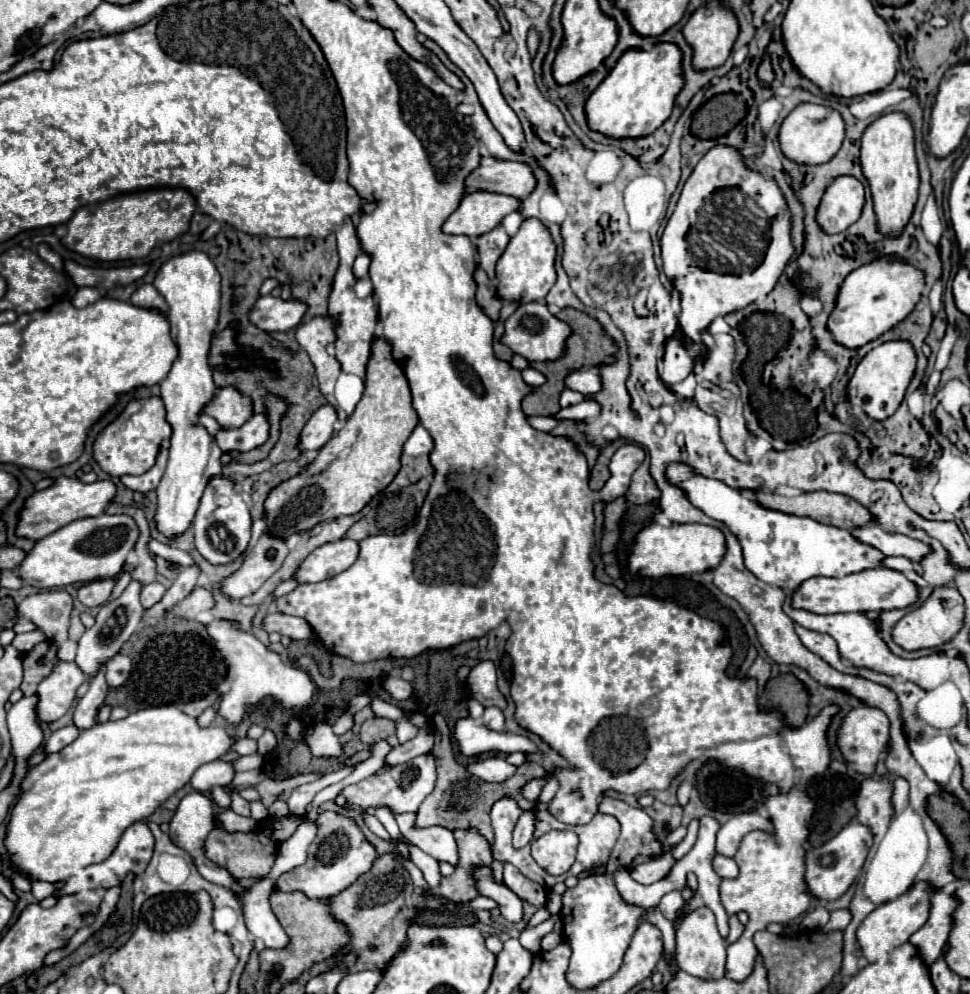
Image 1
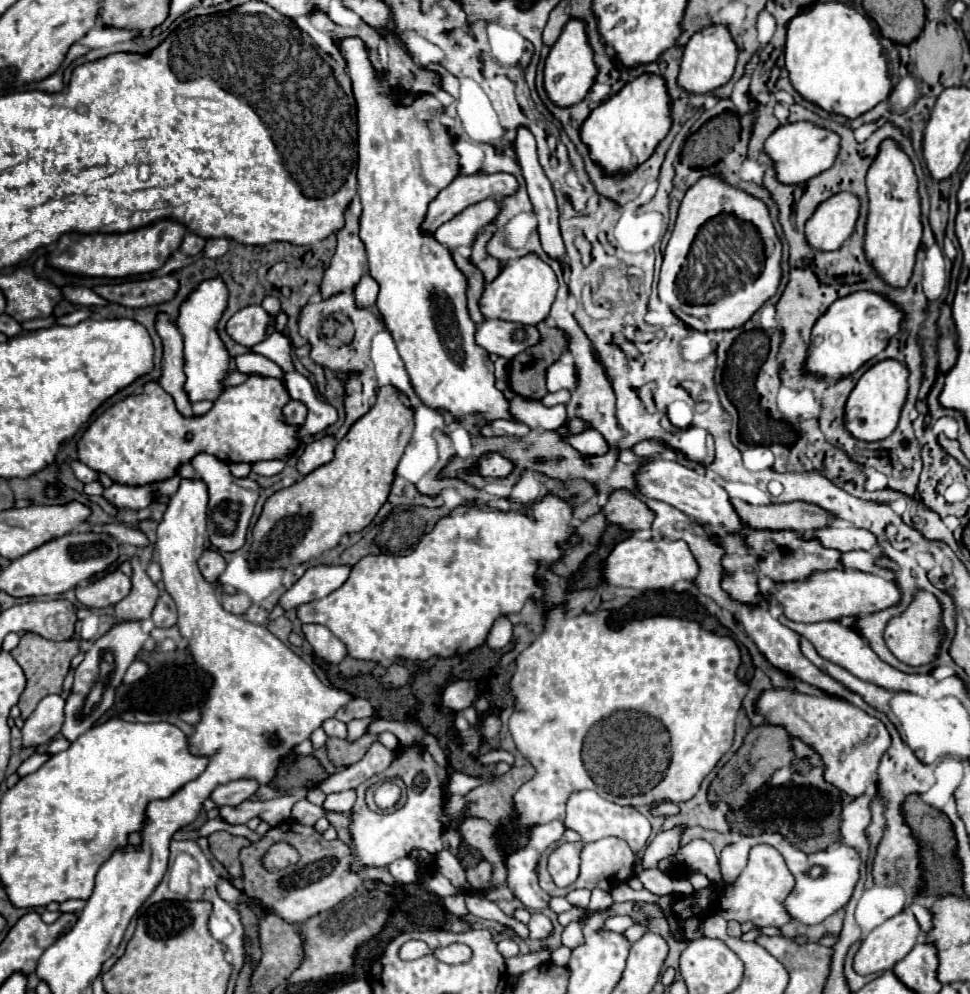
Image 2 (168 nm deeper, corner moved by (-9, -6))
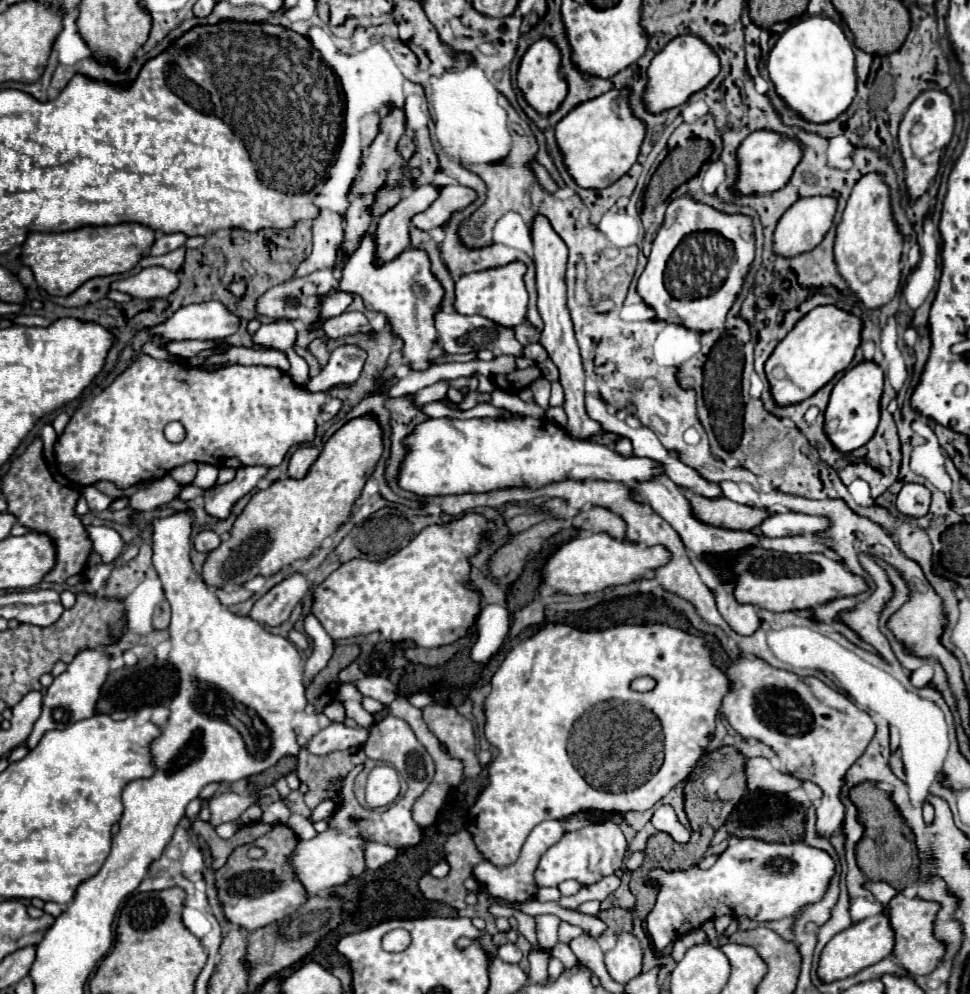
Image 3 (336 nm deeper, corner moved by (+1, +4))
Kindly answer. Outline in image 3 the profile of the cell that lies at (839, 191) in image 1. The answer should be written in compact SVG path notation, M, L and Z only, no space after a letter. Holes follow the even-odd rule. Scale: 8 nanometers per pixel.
M810 196L798 200L796 204L792 204L792 208L784 212L784 216L776 226L774 252L780 256L796 256L812 250L814 246L820 244L820 240L824 240L826 232L834 222L834 214L836 214L836 200L832 200L832 196Z

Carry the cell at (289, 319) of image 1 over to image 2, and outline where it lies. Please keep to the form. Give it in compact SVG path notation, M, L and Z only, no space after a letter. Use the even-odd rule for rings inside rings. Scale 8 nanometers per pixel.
M246 306L226 322L226 334L242 346L254 346L266 338L270 316L262 306Z

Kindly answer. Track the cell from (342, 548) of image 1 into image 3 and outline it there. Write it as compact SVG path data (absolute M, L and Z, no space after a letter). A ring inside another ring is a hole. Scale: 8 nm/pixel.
M292 574L256 600L250 618L268 626L278 626L290 616L292 608L302 600L308 590L308 578L304 574Z

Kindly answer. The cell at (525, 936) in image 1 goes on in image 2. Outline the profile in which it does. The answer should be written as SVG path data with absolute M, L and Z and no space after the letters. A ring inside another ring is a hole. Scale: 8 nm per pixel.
M536 950L536 952L530 952L526 956L518 954L514 958L508 958L506 960L506 968L508 968L508 974L512 974L512 976L514 974L524 974L524 972L532 970L534 966L542 964L544 960L548 960L548 954L544 950Z

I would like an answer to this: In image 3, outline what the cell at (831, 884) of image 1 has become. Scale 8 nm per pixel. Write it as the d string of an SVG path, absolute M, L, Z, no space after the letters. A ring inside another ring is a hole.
M740 838L734 844L728 844L710 870L700 870L698 866L684 872L652 870L648 880L658 882L660 892L654 910L646 918L646 930L652 938L654 950L662 952L678 936L716 916L748 916L758 922L790 918L804 906L824 898L834 872L834 858L826 850L804 842L772 844Z

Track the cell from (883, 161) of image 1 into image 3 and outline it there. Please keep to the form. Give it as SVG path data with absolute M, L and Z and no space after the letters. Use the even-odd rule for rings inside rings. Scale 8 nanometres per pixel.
M868 172L862 176L846 204L842 222L836 232L834 256L840 274L848 282L850 290L868 306L878 308L894 298L900 286L900 258L902 258L904 236L892 214L890 188L884 184L884 176Z

